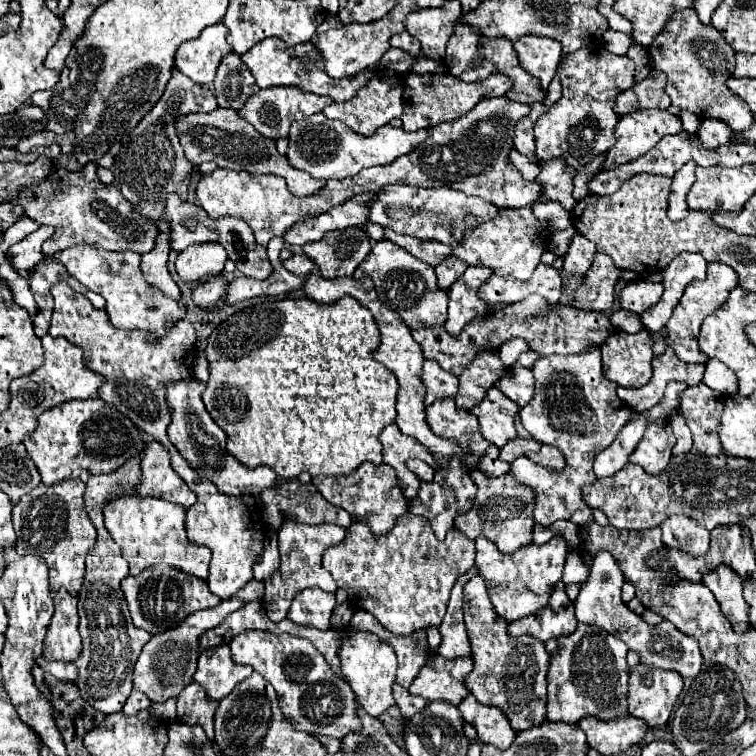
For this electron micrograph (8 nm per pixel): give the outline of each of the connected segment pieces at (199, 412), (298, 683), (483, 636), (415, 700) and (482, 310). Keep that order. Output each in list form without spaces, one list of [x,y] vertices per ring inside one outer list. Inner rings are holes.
[[[181,379],[175,383],[167,383],[167,405],[171,411],[171,423],[167,427],[169,441],[201,477],[209,479],[219,489],[219,493],[243,497],[243,501],[247,503],[261,503],[261,491],[277,485],[275,471],[265,465],[249,469],[227,453],[225,431],[207,415],[207,409],[201,401],[203,391],[205,385],[199,383],[197,379]]]
[[[243,631],[233,637],[229,647],[235,663],[251,665],[253,671],[263,675],[263,679],[275,687],[279,707],[297,731],[317,737],[329,735],[335,739],[343,739],[349,733],[361,733],[357,701],[349,683],[331,671],[325,657],[311,641],[287,633],[273,635],[269,631]]]
[[[481,577],[467,581],[463,589],[463,613],[469,641],[473,647],[473,671],[465,677],[465,687],[483,705],[499,707],[509,719],[513,731],[525,731],[541,725],[547,719],[547,667],[549,655],[539,639],[529,635],[511,637],[505,633],[507,621],[501,619],[487,597],[487,587]]]
[[[399,683],[393,685],[393,695],[395,695],[395,703],[397,703],[397,707],[401,709],[403,719],[409,719],[409,715],[415,715],[417,711],[421,711],[421,707],[427,705],[425,699],[411,695],[411,693],[409,693],[405,687],[401,687]]]
[[[469,267],[449,289],[449,317],[445,321],[445,329],[451,335],[457,335],[467,323],[473,321],[473,317],[487,313],[487,305],[479,299],[477,291],[491,275],[493,271],[489,271],[489,267]]]

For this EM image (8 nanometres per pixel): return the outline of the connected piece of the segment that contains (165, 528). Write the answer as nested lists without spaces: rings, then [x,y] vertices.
[[[139,495],[121,497],[121,499],[115,499],[105,505],[105,527],[111,535],[111,539],[121,547],[121,555],[129,563],[131,575],[139,575],[143,569],[149,569],[151,565],[157,565],[157,563],[165,563],[169,567],[183,569],[185,573],[189,573],[185,569],[185,565],[193,561],[193,557],[195,557],[193,551],[197,551],[197,549],[189,543],[189,539],[185,535],[185,509],[183,507],[177,507],[175,503],[169,503],[169,501],[161,501],[157,497],[139,497]]]

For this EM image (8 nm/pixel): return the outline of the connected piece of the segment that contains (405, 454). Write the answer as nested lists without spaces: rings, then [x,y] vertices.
[[[395,423],[387,425],[381,431],[379,441],[383,445],[383,463],[393,467],[399,475],[409,473],[407,467],[405,467],[405,461],[411,459],[411,457],[419,457],[427,465],[437,467],[433,455],[429,455],[425,451],[425,447],[421,447],[421,443],[415,443],[415,439],[409,439],[409,435],[401,435],[401,431],[397,431]]]

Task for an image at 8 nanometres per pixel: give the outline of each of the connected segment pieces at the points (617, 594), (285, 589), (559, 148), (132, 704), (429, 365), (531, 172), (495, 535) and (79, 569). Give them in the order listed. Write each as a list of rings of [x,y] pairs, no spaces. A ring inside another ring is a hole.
[[[599,551],[595,555],[595,563],[593,563],[593,571],[587,579],[587,583],[581,587],[579,597],[575,601],[575,613],[577,613],[577,621],[579,623],[587,623],[587,625],[597,625],[601,629],[605,629],[607,633],[617,635],[619,639],[625,641],[625,645],[635,651],[641,657],[643,665],[649,667],[659,667],[659,669],[669,669],[679,673],[683,679],[695,679],[699,675],[703,657],[697,645],[697,639],[681,633],[673,623],[663,621],[659,625],[647,625],[637,613],[633,613],[623,601],[621,601],[621,587],[623,587],[625,579],[621,575],[621,569],[617,567],[615,559],[607,553],[607,551]],[[603,573],[607,573],[609,577],[603,579]]]
[[[285,519],[285,523],[281,525],[277,535],[279,535],[281,565],[279,565],[279,573],[273,573],[265,581],[265,593],[261,599],[261,605],[273,623],[279,623],[287,617],[289,605],[299,591],[303,591],[307,587],[319,587],[319,589],[331,591],[331,593],[337,591],[337,587],[331,587],[333,579],[327,577],[327,571],[321,567],[321,555],[327,547],[341,543],[341,539],[345,537],[345,529],[337,527],[337,525],[329,525],[329,523],[303,525],[303,523],[297,523],[295,519]]]
[[[601,45],[583,47],[563,57],[557,75],[563,85],[563,95],[535,123],[535,155],[539,161],[563,159],[569,167],[579,169],[613,147],[619,119],[613,111],[613,103],[621,91],[635,85],[635,63],[629,57],[609,53]]]
[[[133,689],[131,695],[129,695],[129,699],[127,699],[127,703],[125,703],[125,707],[123,707],[123,713],[125,715],[135,715],[141,709],[149,709],[149,705],[151,703],[149,703],[147,695],[141,693],[141,691],[137,691],[137,689]]]
[[[425,359],[421,381],[427,389],[425,405],[443,399],[443,395],[457,395],[457,377],[453,377],[449,371],[443,371],[443,367],[431,359]]]
[[[517,149],[511,151],[509,159],[511,159],[511,163],[521,171],[521,175],[523,175],[527,181],[533,181],[533,179],[539,175],[539,171],[541,171],[535,159],[529,159],[529,157],[525,157],[525,155],[519,155]]]
[[[471,475],[477,485],[477,497],[469,511],[457,515],[455,527],[461,529],[469,539],[479,535],[491,539],[501,553],[513,553],[523,545],[533,541],[533,509],[535,509],[535,491],[519,481],[513,475],[503,475],[501,479],[485,479],[485,475]]]
[[[65,479],[51,487],[41,483],[13,507],[13,527],[17,533],[15,549],[19,555],[43,557],[49,565],[51,589],[57,591],[59,587],[65,587],[71,595],[79,593],[85,575],[85,555],[97,539],[95,527],[85,513],[83,491],[85,483],[77,479]]]

